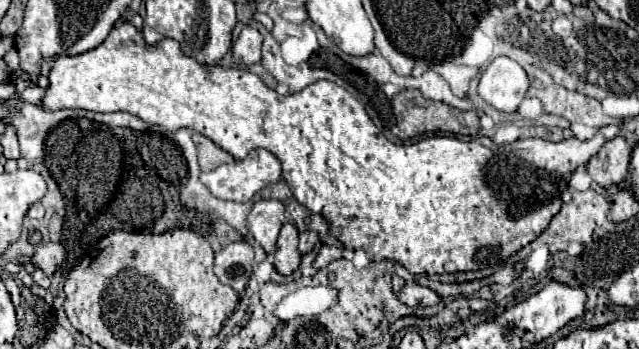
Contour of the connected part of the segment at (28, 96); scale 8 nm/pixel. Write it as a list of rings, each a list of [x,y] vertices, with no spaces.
[[[28,87],[26,91],[20,93],[20,97],[26,101],[26,103],[34,103],[34,105],[40,105],[42,99],[44,99],[44,91],[40,87]]]

